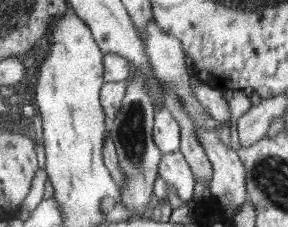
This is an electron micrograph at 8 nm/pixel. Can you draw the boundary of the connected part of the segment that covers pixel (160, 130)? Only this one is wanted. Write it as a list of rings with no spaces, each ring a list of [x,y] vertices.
[[[157,104],[154,126],[154,140],[164,153],[177,152],[182,147],[182,130],[177,118],[164,105]]]

